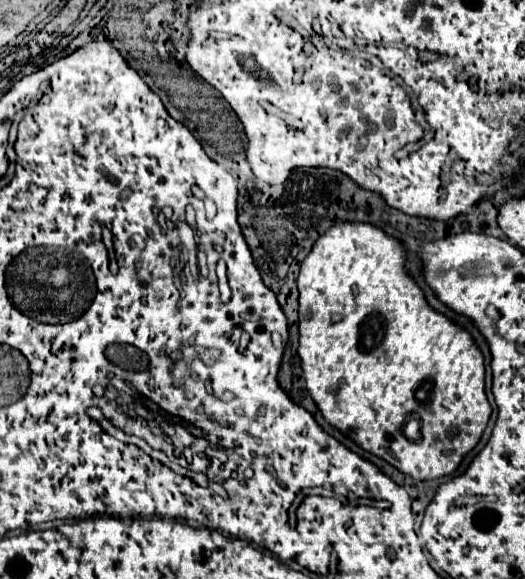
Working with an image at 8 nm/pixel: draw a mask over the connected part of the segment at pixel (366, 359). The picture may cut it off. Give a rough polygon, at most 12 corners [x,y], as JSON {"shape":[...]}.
{"shape":[[338,223],[300,265],[322,417],[416,481],[480,441],[484,357]]}

